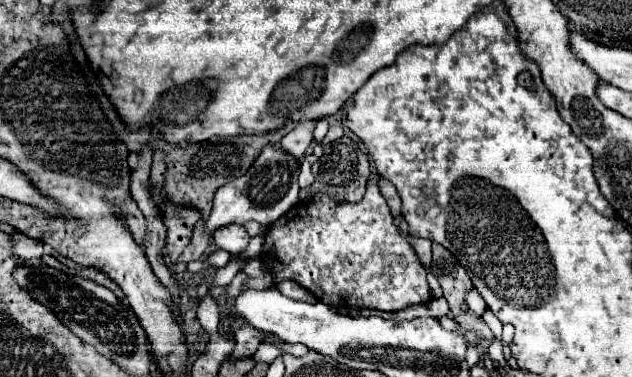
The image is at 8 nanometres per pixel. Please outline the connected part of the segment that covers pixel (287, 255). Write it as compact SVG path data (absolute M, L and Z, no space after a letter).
M373 183L367 185L365 197L355 205L339 205L327 195L319 195L311 203L297 203L267 231L261 261L265 263L267 275L263 279L249 279L243 287L265 289L283 279L293 279L329 307L371 307L379 311L401 311L409 305L427 303L433 297L425 279L425 267L421 265L413 247L399 235L399 229L395 227L389 213L389 205L381 195L379 187Z

